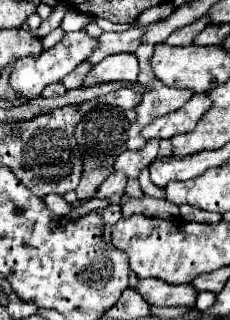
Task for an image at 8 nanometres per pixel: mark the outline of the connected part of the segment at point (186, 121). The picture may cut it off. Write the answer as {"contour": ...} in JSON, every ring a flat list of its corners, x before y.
{"contour":[[206,94,192,96,180,110,164,114,162,118,154,118,154,122,150,122,142,130,142,136,146,140,150,140,156,136,158,138,172,138,180,132,190,132,190,130,194,130,194,126,202,118,202,114,206,114,206,110,210,110,210,106,212,106,212,102]]}

